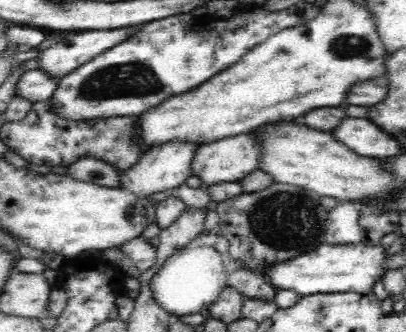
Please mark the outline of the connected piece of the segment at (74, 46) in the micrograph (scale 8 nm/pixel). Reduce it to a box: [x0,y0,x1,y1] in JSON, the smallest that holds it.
[38,27,135,78]

